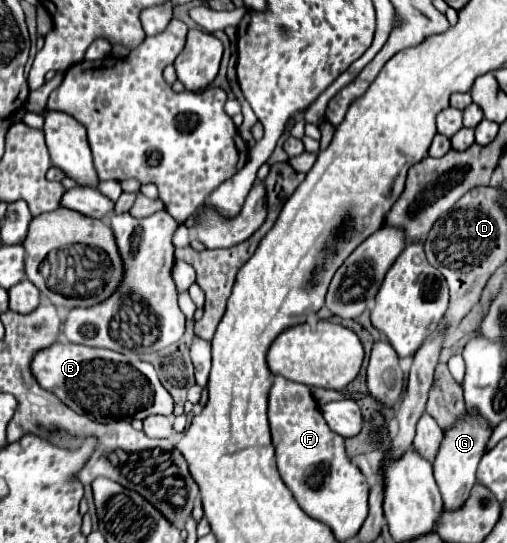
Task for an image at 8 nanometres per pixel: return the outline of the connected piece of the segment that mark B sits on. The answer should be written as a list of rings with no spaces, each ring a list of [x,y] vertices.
[[[59,341],[35,355],[33,375],[41,381],[41,387],[53,391],[73,411],[91,415],[99,421],[133,419],[137,411],[139,419],[149,415],[173,415],[173,397],[161,385],[155,367],[139,357],[131,361],[127,355],[117,351]]]

